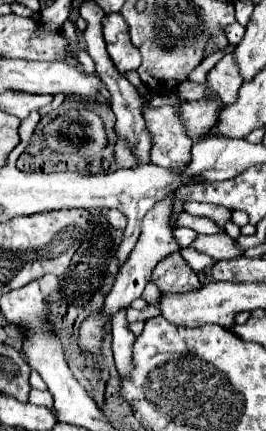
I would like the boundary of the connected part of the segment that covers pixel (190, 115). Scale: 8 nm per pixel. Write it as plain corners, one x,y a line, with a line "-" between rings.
206,97
182,103
182,117
192,141
198,141
198,137
202,137
204,131
208,131
216,123
216,115
222,105
224,103
220,97

